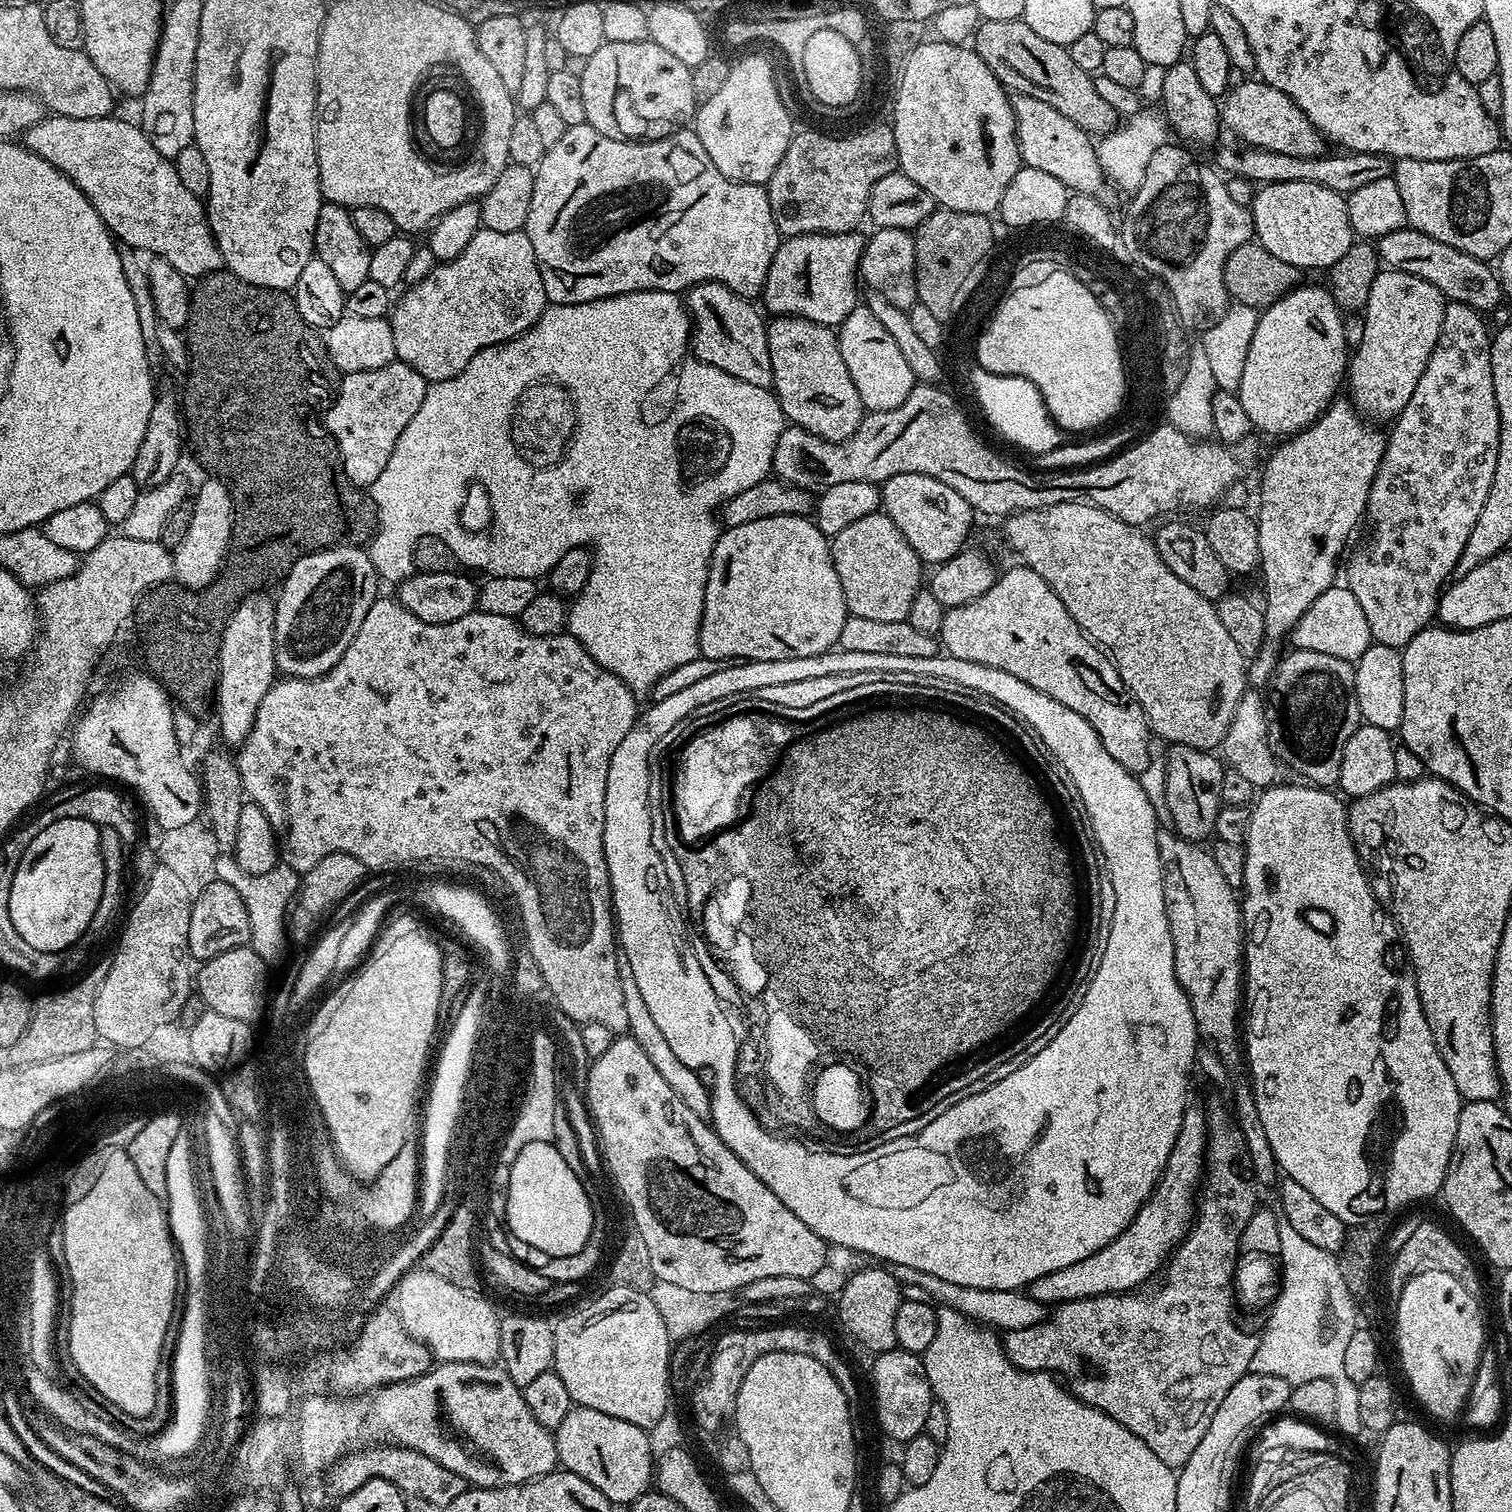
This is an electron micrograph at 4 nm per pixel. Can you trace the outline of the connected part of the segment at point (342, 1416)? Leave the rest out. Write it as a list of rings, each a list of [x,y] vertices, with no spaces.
[[[452,1360],[437,1363],[420,1376],[412,1380],[401,1380],[398,1383],[386,1384],[367,1394],[355,1396],[335,1396],[324,1394],[320,1400],[320,1440],[362,1440],[363,1448],[371,1444],[384,1443],[390,1446],[414,1449],[418,1453],[426,1454],[440,1465],[452,1470],[462,1477],[469,1485],[480,1488],[505,1488],[508,1485],[526,1484],[536,1480],[547,1473],[557,1469],[559,1460],[557,1458],[557,1446],[555,1435],[536,1418],[530,1411],[528,1404],[523,1402],[523,1391],[509,1377],[507,1371],[498,1364],[480,1364],[468,1360]]]

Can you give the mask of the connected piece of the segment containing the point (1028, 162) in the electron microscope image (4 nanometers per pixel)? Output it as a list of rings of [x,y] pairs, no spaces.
[[[1019,94],[1011,97],[1014,118],[1016,119],[1016,141],[1023,167],[1042,170],[1053,178],[1058,178],[1072,192],[1099,193],[1099,188],[1106,184],[1106,177],[1096,158],[1093,137],[1084,132],[1070,118],[1058,114],[1054,106],[1038,102]]]

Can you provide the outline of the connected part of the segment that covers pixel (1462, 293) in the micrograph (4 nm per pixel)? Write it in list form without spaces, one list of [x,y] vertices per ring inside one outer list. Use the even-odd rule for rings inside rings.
[[[1405,226],[1391,234],[1379,237],[1376,249],[1377,255],[1389,269],[1426,278],[1431,285],[1437,286],[1447,301],[1462,302],[1484,314],[1499,303],[1503,303],[1503,288],[1499,275],[1487,261],[1474,258],[1464,251],[1455,250],[1446,243],[1422,234],[1416,228]]]

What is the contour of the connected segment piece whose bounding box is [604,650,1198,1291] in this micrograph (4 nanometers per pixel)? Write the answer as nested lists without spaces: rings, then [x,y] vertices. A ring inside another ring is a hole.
[[[833,650],[833,651],[831,651],[831,652],[823,652],[823,653],[822,653],[822,654],[814,654],[814,658],[782,658],[782,659],[781,659],[781,660],[745,660],[745,661],[743,661],[743,662],[732,662],[732,663],[729,663],[729,666],[728,666],[728,668],[726,668],[726,669],[724,669],[724,670],[719,670],[719,671],[715,671],[715,673],[714,673],[714,674],[713,674],[713,675],[709,675],[709,676],[707,676],[707,677],[706,677],[706,678],[705,678],[705,679],[703,679],[703,680],[701,680],[701,681],[700,681],[700,682],[697,682],[697,683],[695,683],[695,684],[694,684],[694,686],[689,686],[689,687],[687,687],[687,688],[686,688],[686,690],[681,690],[681,691],[679,691],[679,692],[678,692],[678,694],[673,694],[673,695],[671,695],[671,696],[670,696],[670,698],[665,698],[665,699],[663,699],[663,700],[661,700],[661,701],[660,701],[660,700],[657,700],[657,701],[655,701],[655,702],[652,702],[652,703],[649,703],[649,705],[650,705],[650,706],[649,706],[649,708],[648,708],[648,709],[646,709],[646,710],[645,710],[645,712],[644,712],[644,709],[643,709],[643,711],[641,711],[641,712],[640,712],[640,713],[639,713],[639,715],[637,715],[637,717],[636,717],[636,721],[635,721],[635,722],[634,722],[634,726],[630,726],[630,734],[626,734],[626,738],[622,738],[622,743],[621,743],[621,744],[619,744],[619,746],[618,746],[618,750],[614,750],[614,758],[610,758],[610,770],[609,770],[609,771],[608,771],[608,773],[607,773],[607,774],[606,774],[606,802],[605,802],[605,803],[604,803],[604,857],[605,857],[605,858],[606,858],[606,866],[607,866],[607,867],[608,867],[608,877],[609,877],[609,878],[610,878],[610,886],[611,886],[611,887],[612,887],[612,906],[613,906],[613,909],[614,909],[614,918],[615,918],[615,920],[616,920],[616,922],[617,922],[617,939],[618,939],[618,944],[619,944],[619,947],[621,947],[621,948],[623,948],[623,949],[624,949],[624,950],[625,950],[625,952],[626,952],[626,956],[628,956],[628,961],[629,961],[629,962],[630,962],[630,963],[631,963],[631,967],[632,967],[632,969],[633,969],[633,973],[634,973],[634,975],[635,975],[635,977],[636,977],[636,980],[637,980],[637,981],[638,981],[638,986],[639,986],[639,988],[640,988],[640,991],[641,991],[641,993],[642,993],[642,997],[643,997],[643,998],[644,998],[644,1001],[645,1001],[645,1003],[646,1003],[646,1005],[648,1005],[648,1009],[649,1009],[649,1011],[650,1011],[650,1012],[651,1012],[651,1014],[652,1014],[652,1017],[653,1017],[653,1019],[654,1019],[654,1021],[655,1021],[655,1023],[657,1023],[657,1025],[658,1025],[658,1027],[659,1027],[659,1029],[661,1029],[661,1031],[662,1031],[662,1033],[663,1033],[663,1035],[664,1035],[664,1036],[665,1036],[665,1038],[666,1038],[666,1039],[667,1039],[667,1041],[668,1041],[668,1043],[669,1043],[669,1045],[670,1045],[670,1047],[671,1047],[671,1049],[672,1049],[672,1050],[673,1050],[673,1052],[674,1052],[674,1053],[675,1053],[675,1055],[676,1055],[676,1056],[677,1056],[677,1058],[678,1058],[678,1059],[680,1059],[680,1061],[682,1061],[682,1062],[684,1062],[684,1064],[686,1064],[686,1066],[688,1066],[688,1067],[690,1067],[690,1068],[692,1068],[692,1069],[695,1069],[695,1070],[703,1070],[703,1069],[702,1069],[702,1068],[708,1068],[708,1069],[709,1069],[709,1070],[710,1070],[710,1071],[711,1071],[711,1072],[712,1072],[712,1073],[713,1073],[713,1074],[714,1074],[714,1075],[716,1075],[716,1089],[715,1089],[715,1088],[714,1088],[714,1087],[713,1087],[713,1088],[712,1088],[712,1089],[711,1089],[711,1092],[710,1092],[710,1093],[711,1093],[711,1099],[712,1099],[712,1115],[711,1115],[711,1117],[710,1117],[710,1123],[711,1123],[711,1126],[712,1126],[712,1128],[713,1128],[713,1129],[714,1129],[714,1130],[715,1130],[715,1132],[716,1132],[716,1133],[717,1133],[717,1134],[718,1134],[718,1138],[719,1138],[719,1139],[720,1139],[720,1141],[721,1141],[721,1142],[723,1142],[723,1144],[725,1144],[725,1146],[727,1146],[727,1147],[728,1147],[728,1149],[730,1149],[730,1150],[731,1150],[731,1152],[732,1152],[732,1153],[734,1153],[734,1154],[735,1154],[735,1155],[736,1155],[736,1156],[737,1156],[737,1158],[739,1158],[739,1159],[740,1159],[740,1161],[742,1161],[742,1163],[744,1163],[744,1165],[745,1165],[745,1166],[747,1166],[747,1167],[748,1167],[748,1168],[749,1168],[749,1170],[750,1170],[750,1171],[752,1171],[752,1173],[754,1173],[754,1175],[756,1175],[756,1176],[757,1176],[757,1177],[758,1177],[758,1178],[759,1178],[759,1180],[761,1180],[761,1181],[762,1181],[762,1183],[764,1183],[764,1185],[765,1185],[765,1186],[767,1186],[767,1188],[769,1188],[769,1190],[770,1190],[770,1191],[772,1191],[772,1193],[774,1193],[774,1195],[776,1195],[776,1196],[777,1196],[777,1198],[779,1198],[779,1200],[781,1200],[781,1202],[783,1202],[783,1204],[785,1204],[785,1205],[786,1205],[786,1207],[788,1207],[788,1208],[789,1208],[789,1210],[790,1210],[790,1211],[791,1211],[791,1212],[793,1212],[793,1213],[794,1213],[794,1214],[798,1214],[798,1218],[802,1218],[802,1222],[806,1222],[806,1226],[810,1226],[810,1230],[814,1230],[814,1234],[818,1234],[818,1235],[819,1235],[819,1236],[820,1236],[820,1237],[821,1237],[821,1238],[822,1238],[822,1239],[824,1239],[824,1241],[826,1241],[826,1242],[827,1242],[827,1243],[828,1243],[828,1244],[829,1244],[829,1245],[832,1245],[832,1246],[835,1246],[835,1244],[837,1244],[837,1246],[838,1246],[838,1247],[840,1247],[840,1248],[849,1248],[849,1250],[850,1250],[850,1251],[852,1251],[852,1252],[865,1252],[865,1254],[866,1254],[866,1255],[868,1255],[868,1256],[877,1256],[877,1258],[878,1258],[878,1259],[880,1259],[880,1260],[877,1260],[877,1261],[880,1261],[880,1262],[883,1262],[883,1263],[884,1263],[884,1264],[885,1264],[885,1265],[888,1265],[888,1266],[891,1266],[891,1265],[894,1265],[894,1264],[901,1264],[901,1265],[902,1265],[902,1266],[912,1266],[912,1267],[914,1267],[914,1268],[915,1268],[915,1269],[916,1269],[916,1270],[920,1270],[920,1271],[925,1271],[925,1272],[926,1272],[926,1273],[927,1273],[927,1274],[934,1274],[934,1276],[935,1276],[935,1277],[939,1277],[939,1278],[941,1278],[941,1279],[946,1279],[946,1280],[947,1280],[947,1281],[948,1281],[948,1282],[954,1282],[954,1283],[956,1283],[956,1284],[957,1284],[957,1285],[958,1285],[958,1286],[962,1286],[962,1287],[980,1287],[980,1288],[981,1288],[981,1289],[982,1289],[982,1290],[1004,1290],[1004,1291],[1010,1291],[1010,1290],[1012,1290],[1012,1289],[1017,1289],[1017,1290],[1024,1290],[1024,1289],[1027,1289],[1027,1287],[1028,1287],[1028,1283],[1030,1283],[1030,1281],[1031,1281],[1031,1280],[1033,1280],[1033,1279],[1034,1279],[1034,1278],[1042,1278],[1042,1274],[1054,1274],[1054,1270],[1062,1270],[1062,1266],[1070,1266],[1070,1265],[1071,1265],[1071,1264],[1072,1264],[1072,1263],[1074,1263],[1074,1262],[1082,1262],[1082,1258],[1090,1258],[1090,1254],[1094,1254],[1094,1253],[1095,1253],[1095,1252],[1097,1252],[1097,1251],[1098,1251],[1098,1250],[1102,1250],[1102,1246],[1106,1246],[1106,1245],[1107,1245],[1107,1244],[1109,1244],[1109,1243],[1110,1243],[1110,1242],[1114,1242],[1114,1238],[1118,1238],[1118,1234],[1122,1234],[1122,1230],[1126,1230],[1126,1226],[1130,1226],[1130,1222],[1131,1222],[1131,1221],[1132,1221],[1132,1219],[1134,1219],[1134,1217],[1135,1217],[1135,1216],[1136,1216],[1136,1215],[1137,1215],[1137,1214],[1138,1214],[1138,1210],[1139,1210],[1139,1209],[1140,1209],[1140,1207],[1142,1207],[1142,1206],[1143,1206],[1143,1205],[1144,1205],[1144,1204],[1146,1204],[1146,1203],[1147,1203],[1147,1201],[1148,1201],[1148,1199],[1150,1199],[1150,1198],[1151,1198],[1151,1194],[1152,1194],[1152,1192],[1153,1192],[1153,1191],[1154,1191],[1154,1190],[1155,1190],[1155,1188],[1156,1188],[1156,1184],[1157,1184],[1157,1183],[1158,1183],[1158,1182],[1159,1182],[1159,1178],[1160,1178],[1160,1175],[1162,1175],[1162,1174],[1163,1174],[1163,1168],[1164,1168],[1164,1167],[1165,1167],[1165,1166],[1166,1166],[1166,1162],[1167,1162],[1167,1158],[1169,1158],[1169,1157],[1170,1157],[1170,1150],[1172,1150],[1172,1149],[1173,1149],[1173,1147],[1174,1147],[1174,1140],[1175,1140],[1175,1138],[1177,1138],[1177,1137],[1178,1137],[1178,1130],[1180,1130],[1180,1129],[1181,1129],[1181,1125],[1182,1125],[1182,1120],[1183,1120],[1183,1114],[1184,1114],[1184,1111],[1186,1111],[1186,1109],[1187,1109],[1187,1108],[1188,1108],[1188,1106],[1189,1106],[1189,1105],[1190,1105],[1190,1099],[1188,1099],[1188,1079],[1190,1079],[1190,1078],[1191,1078],[1191,1076],[1192,1076],[1192,1063],[1194,1063],[1194,1065],[1195,1065],[1195,1064],[1196,1064],[1196,1063],[1197,1063],[1197,1060],[1198,1060],[1198,1033],[1197,1033],[1197,1030],[1196,1030],[1196,1023],[1195,1023],[1195,1022],[1194,1022],[1194,1010],[1190,1010],[1190,1002],[1189,1002],[1189,1001],[1188,1001],[1188,995],[1186,995],[1186,994],[1185,994],[1185,992],[1184,992],[1184,987],[1182,987],[1182,986],[1181,986],[1181,984],[1180,984],[1180,983],[1179,983],[1179,982],[1178,982],[1178,978],[1177,978],[1177,977],[1176,977],[1176,971],[1175,971],[1175,970],[1174,970],[1174,942],[1173,942],[1173,941],[1172,941],[1172,935],[1171,935],[1171,934],[1170,934],[1170,926],[1169,926],[1169,925],[1168,925],[1168,919],[1167,919],[1167,918],[1166,918],[1166,906],[1165,906],[1165,905],[1164,905],[1164,879],[1163,879],[1163,878],[1162,878],[1162,866],[1161,866],[1161,865],[1160,865],[1160,859],[1159,859],[1159,858],[1158,858],[1158,842],[1157,842],[1157,841],[1156,841],[1156,837],[1157,837],[1157,835],[1158,835],[1158,825],[1157,825],[1157,822],[1156,822],[1156,815],[1155,815],[1155,814],[1154,814],[1154,806],[1153,806],[1153,805],[1152,805],[1152,803],[1151,803],[1151,802],[1150,802],[1150,798],[1146,798],[1146,790],[1142,790],[1142,786],[1141,786],[1141,785],[1140,785],[1140,781],[1139,781],[1139,779],[1137,779],[1137,777],[1136,777],[1136,776],[1135,776],[1135,775],[1133,775],[1133,773],[1130,773],[1130,772],[1128,772],[1128,771],[1127,771],[1127,770],[1126,770],[1126,769],[1125,769],[1125,768],[1123,768],[1123,766],[1121,766],[1121,765],[1120,765],[1120,764],[1119,764],[1119,763],[1118,763],[1118,762],[1114,762],[1114,758],[1110,758],[1110,754],[1108,754],[1108,753],[1107,753],[1107,752],[1106,752],[1106,746],[1104,746],[1104,745],[1103,745],[1103,744],[1102,744],[1102,738],[1101,738],[1101,737],[1100,737],[1100,736],[1099,736],[1099,734],[1098,734],[1098,733],[1097,733],[1097,732],[1096,732],[1096,731],[1095,731],[1095,730],[1094,730],[1094,726],[1090,726],[1090,722],[1086,722],[1086,718],[1082,718],[1082,714],[1074,714],[1074,710],[1070,710],[1070,709],[1069,709],[1069,708],[1067,708],[1067,707],[1066,707],[1066,706],[1062,706],[1062,702],[1054,702],[1054,698],[1050,698],[1050,697],[1049,697],[1049,696],[1047,696],[1047,695],[1046,695],[1046,694],[1042,694],[1042,690],[1034,690],[1034,686],[1026,686],[1026,682],[1022,682],[1022,678],[1014,678],[1014,674],[1006,674],[1006,670],[994,670],[994,666],[982,666],[982,662],[966,662],[966,661],[965,661],[965,660],[964,660],[964,659],[962,659],[962,658],[954,658],[954,657],[953,657],[953,656],[949,656],[949,655],[947,655],[947,654],[937,654],[937,656],[935,656],[935,657],[934,657],[934,658],[909,658],[909,657],[902,657],[902,656],[895,656],[895,654],[865,654],[865,653],[859,653],[859,652],[852,652],[852,651],[851,651],[851,650],[846,650],[846,651],[845,651],[845,652],[841,652],[841,651],[839,651],[839,650]],[[874,673],[876,673],[876,674],[883,674],[883,673],[889,673],[889,674],[897,674],[897,673],[907,673],[907,674],[922,674],[922,675],[925,675],[925,676],[927,676],[927,677],[933,677],[933,678],[942,678],[942,679],[948,679],[948,680],[949,680],[949,681],[950,681],[950,682],[956,682],[956,683],[958,683],[958,684],[959,684],[959,685],[960,685],[960,686],[970,686],[970,687],[972,687],[972,688],[973,688],[973,689],[974,689],[974,690],[983,690],[983,691],[984,691],[984,693],[986,693],[986,694],[990,694],[990,698],[994,698],[994,702],[1002,702],[1002,703],[1004,703],[1004,705],[1005,705],[1005,706],[1010,706],[1010,707],[1011,707],[1011,709],[1013,709],[1013,710],[1018,710],[1018,714],[1022,714],[1022,718],[1026,718],[1026,719],[1027,719],[1027,720],[1028,720],[1028,721],[1029,721],[1029,722],[1030,722],[1030,726],[1034,726],[1034,730],[1035,730],[1035,731],[1036,731],[1036,733],[1038,733],[1038,735],[1040,735],[1040,737],[1041,737],[1041,738],[1042,738],[1042,742],[1046,742],[1046,746],[1050,746],[1050,750],[1051,750],[1051,751],[1052,751],[1052,753],[1053,753],[1053,754],[1054,754],[1054,758],[1058,758],[1058,762],[1062,762],[1062,766],[1066,766],[1066,774],[1067,774],[1067,775],[1068,775],[1068,779],[1069,779],[1069,780],[1072,780],[1072,781],[1073,781],[1073,782],[1074,782],[1074,786],[1076,786],[1076,787],[1077,787],[1077,790],[1078,790],[1078,794],[1080,794],[1080,795],[1081,795],[1081,800],[1082,800],[1082,802],[1083,802],[1083,803],[1084,803],[1084,808],[1085,808],[1085,817],[1086,817],[1086,820],[1087,820],[1087,823],[1088,823],[1088,824],[1089,824],[1089,825],[1090,825],[1090,832],[1091,832],[1091,835],[1092,835],[1092,836],[1093,836],[1093,837],[1094,837],[1094,844],[1095,844],[1095,847],[1096,847],[1096,848],[1097,848],[1097,849],[1098,849],[1098,852],[1099,852],[1099,854],[1100,854],[1100,855],[1101,855],[1101,856],[1103,856],[1103,857],[1104,857],[1104,867],[1106,867],[1106,868],[1107,868],[1107,871],[1108,871],[1108,876],[1109,876],[1109,880],[1110,880],[1110,882],[1112,882],[1112,883],[1113,883],[1113,888],[1114,888],[1114,894],[1115,894],[1115,895],[1116,895],[1116,901],[1115,901],[1115,902],[1114,902],[1114,914],[1113,914],[1113,918],[1112,918],[1112,921],[1111,921],[1111,922],[1110,922],[1110,930],[1109,930],[1109,941],[1108,941],[1108,942],[1106,942],[1106,948],[1105,948],[1105,953],[1104,953],[1104,954],[1102,954],[1102,960],[1101,960],[1101,965],[1100,965],[1100,966],[1098,966],[1098,970],[1097,970],[1097,972],[1096,972],[1096,973],[1095,973],[1095,974],[1094,974],[1094,978],[1093,978],[1093,981],[1092,981],[1092,982],[1090,982],[1090,984],[1089,984],[1089,988],[1088,988],[1088,989],[1087,989],[1087,990],[1086,990],[1086,994],[1085,994],[1085,997],[1084,997],[1084,998],[1082,998],[1082,1002],[1081,1002],[1081,1004],[1080,1004],[1080,1005],[1079,1005],[1079,1006],[1078,1006],[1078,1008],[1077,1008],[1077,1010],[1076,1010],[1076,1012],[1075,1012],[1075,1014],[1073,1014],[1073,1016],[1072,1016],[1072,1017],[1071,1017],[1071,1018],[1070,1018],[1070,1020],[1069,1020],[1069,1021],[1068,1021],[1068,1022],[1066,1022],[1066,1024],[1065,1024],[1065,1025],[1064,1025],[1064,1026],[1062,1026],[1062,1028],[1061,1028],[1061,1029],[1060,1029],[1060,1030],[1058,1030],[1058,1034],[1056,1034],[1056,1035],[1055,1035],[1055,1036],[1054,1036],[1054,1038],[1053,1038],[1053,1040],[1052,1040],[1052,1041],[1051,1041],[1051,1042],[1050,1042],[1050,1043],[1049,1043],[1049,1044],[1048,1044],[1048,1045],[1047,1045],[1047,1046],[1046,1046],[1046,1047],[1045,1047],[1045,1048],[1044,1048],[1044,1049],[1042,1049],[1042,1050],[1038,1050],[1038,1052],[1037,1052],[1037,1053],[1034,1053],[1034,1054],[1033,1054],[1033,1055],[1032,1055],[1032,1056],[1031,1056],[1031,1057],[1029,1057],[1029,1058],[1028,1058],[1028,1060],[1027,1060],[1027,1061],[1025,1061],[1025,1062],[1024,1062],[1024,1063],[1022,1063],[1022,1064],[1020,1064],[1020,1065],[1018,1065],[1018,1066],[1016,1066],[1016,1067],[1013,1067],[1013,1068],[1012,1068],[1012,1069],[1011,1069],[1011,1070],[1008,1070],[1008,1071],[1006,1071],[1006,1072],[1004,1072],[1004,1074],[1003,1074],[1003,1075],[1001,1075],[1001,1076],[1000,1076],[1000,1077],[999,1077],[999,1078],[996,1078],[996,1079],[993,1079],[993,1080],[992,1080],[992,1081],[991,1081],[991,1083],[989,1083],[989,1084],[988,1084],[988,1085],[987,1085],[987,1086],[984,1086],[984,1087],[981,1087],[981,1088],[980,1088],[980,1089],[979,1089],[979,1090],[972,1090],[972,1091],[969,1091],[969,1092],[968,1092],[968,1093],[967,1093],[967,1094],[964,1094],[964,1095],[961,1095],[961,1096],[960,1096],[960,1097],[959,1097],[959,1099],[957,1099],[957,1100],[956,1100],[956,1101],[955,1101],[955,1102],[952,1102],[952,1103],[949,1103],[949,1104],[948,1104],[948,1105],[947,1105],[947,1107],[945,1107],[945,1108],[944,1108],[944,1109],[943,1109],[943,1110],[940,1110],[940,1111],[937,1111],[937,1112],[936,1112],[936,1113],[935,1113],[935,1115],[933,1115],[933,1116],[932,1116],[932,1117],[931,1117],[931,1119],[929,1119],[929,1120],[928,1120],[928,1121],[927,1121],[927,1123],[925,1123],[925,1125],[924,1125],[924,1129],[923,1129],[923,1130],[922,1130],[922,1131],[921,1131],[921,1132],[917,1132],[917,1133],[916,1133],[916,1135],[914,1135],[914,1136],[897,1136],[897,1137],[896,1137],[896,1138],[895,1138],[895,1139],[892,1139],[892,1140],[890,1140],[890,1141],[887,1141],[887,1142],[886,1142],[886,1143],[885,1143],[885,1144],[883,1144],[883,1145],[882,1145],[882,1146],[878,1146],[878,1147],[877,1147],[877,1148],[875,1148],[875,1149],[874,1149],[874,1150],[852,1150],[852,1153],[850,1153],[850,1154],[849,1154],[849,1156],[840,1156],[840,1155],[844,1155],[844,1154],[837,1154],[837,1153],[836,1153],[836,1152],[835,1152],[835,1151],[832,1151],[832,1150],[831,1150],[831,1151],[829,1151],[829,1152],[821,1152],[821,1151],[819,1151],[819,1150],[813,1150],[813,1149],[812,1149],[812,1148],[811,1148],[811,1147],[809,1147],[809,1145],[808,1145],[808,1144],[807,1144],[807,1143],[804,1143],[804,1142],[801,1142],[801,1141],[799,1141],[799,1140],[797,1140],[797,1139],[795,1139],[795,1138],[785,1138],[785,1137],[782,1137],[782,1136],[771,1136],[771,1135],[765,1135],[765,1134],[764,1134],[764,1132],[761,1132],[761,1130],[760,1130],[760,1128],[758,1128],[758,1127],[757,1127],[757,1124],[755,1124],[755,1122],[754,1122],[754,1121],[753,1121],[753,1118],[752,1118],[752,1116],[749,1116],[749,1115],[748,1115],[748,1112],[747,1112],[747,1111],[745,1111],[745,1108],[743,1108],[743,1107],[741,1107],[741,1104],[740,1104],[740,1103],[738,1103],[738,1100],[737,1100],[737,1098],[736,1098],[736,1097],[735,1097],[735,1095],[734,1095],[734,1092],[735,1092],[735,1086],[736,1086],[736,1060],[737,1060],[737,1051],[736,1051],[736,1050],[735,1050],[735,1049],[734,1049],[734,1048],[732,1048],[732,1039],[734,1039],[734,1038],[735,1038],[735,1037],[736,1037],[736,1036],[737,1036],[737,1035],[738,1035],[738,1032],[737,1032],[737,1029],[736,1029],[736,1028],[733,1028],[733,1026],[732,1026],[732,1024],[731,1024],[731,1022],[730,1022],[730,1020],[729,1020],[729,1018],[728,1018],[728,1016],[727,1016],[727,1014],[726,1014],[726,1013],[725,1013],[725,1012],[724,1012],[724,1011],[726,1011],[726,1010],[725,1010],[725,1007],[724,1007],[724,1004],[723,1004],[723,1001],[721,1001],[721,1000],[719,1000],[719,999],[718,999],[718,997],[717,997],[717,995],[716,995],[716,994],[714,994],[714,990],[713,990],[713,987],[712,987],[712,986],[710,986],[710,982],[709,982],[709,979],[708,979],[708,978],[706,978],[706,974],[705,974],[705,971],[704,971],[704,969],[703,969],[703,968],[702,968],[702,966],[701,966],[701,965],[699,965],[699,961],[698,961],[698,956],[697,956],[697,955],[696,955],[696,954],[694,954],[694,952],[693,952],[693,948],[692,948],[692,942],[691,942],[691,937],[690,937],[690,931],[689,931],[689,932],[688,932],[688,930],[687,930],[687,928],[686,928],[686,922],[685,922],[685,920],[684,920],[684,916],[683,916],[683,914],[684,914],[684,910],[683,910],[683,907],[680,907],[680,906],[679,906],[679,904],[677,904],[677,901],[676,901],[676,900],[674,900],[674,894],[673,894],[673,892],[672,892],[672,890],[671,890],[671,886],[670,886],[670,881],[669,881],[669,879],[668,879],[668,877],[667,877],[667,876],[666,876],[666,869],[665,869],[665,867],[664,867],[664,865],[663,865],[663,864],[662,864],[662,858],[660,858],[660,857],[659,857],[659,856],[658,856],[658,852],[657,852],[657,850],[654,850],[654,845],[653,845],[653,843],[652,843],[652,841],[651,841],[651,804],[650,804],[650,794],[649,794],[649,793],[648,793],[648,787],[649,787],[649,786],[650,786],[650,772],[651,772],[651,770],[650,770],[650,764],[651,764],[651,763],[652,763],[652,762],[653,762],[653,761],[654,761],[654,760],[653,760],[653,756],[654,756],[654,753],[655,753],[655,752],[656,752],[656,751],[657,751],[657,744],[659,744],[659,742],[660,742],[660,740],[661,740],[661,739],[662,739],[662,738],[663,738],[663,736],[664,736],[664,735],[665,735],[665,734],[667,734],[667,732],[668,732],[668,731],[669,731],[669,730],[671,730],[671,728],[672,728],[672,727],[674,727],[674,726],[676,726],[676,725],[678,725],[678,723],[685,723],[685,721],[687,721],[687,720],[688,720],[688,719],[689,719],[689,717],[691,717],[691,716],[692,716],[692,715],[693,715],[693,714],[696,714],[696,713],[699,713],[699,712],[700,712],[700,711],[701,711],[701,710],[704,710],[704,709],[707,709],[707,708],[708,708],[708,707],[709,707],[709,706],[712,706],[712,705],[715,705],[715,704],[716,704],[716,703],[717,703],[717,702],[724,702],[724,701],[727,701],[727,700],[728,700],[728,699],[729,699],[729,698],[740,698],[740,697],[743,697],[743,696],[744,696],[744,695],[745,695],[745,694],[755,694],[755,693],[756,693],[756,692],[757,692],[757,691],[758,691],[758,690],[762,690],[762,686],[779,686],[779,685],[780,685],[780,684],[781,684],[781,682],[799,682],[799,681],[801,681],[801,680],[805,680],[805,679],[806,679],[806,678],[819,678],[819,677],[822,677],[822,676],[824,676],[824,675],[826,675],[826,674],[874,674]]]

